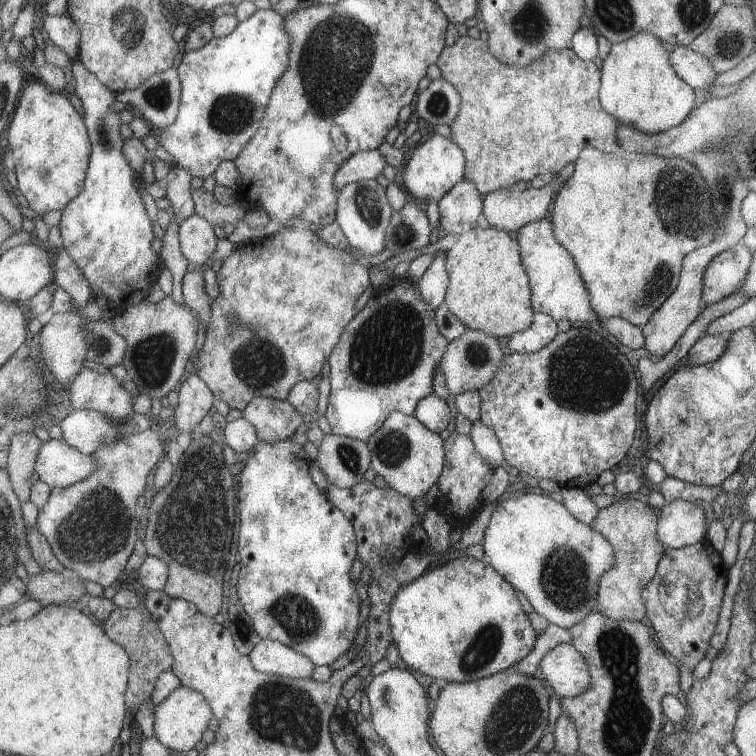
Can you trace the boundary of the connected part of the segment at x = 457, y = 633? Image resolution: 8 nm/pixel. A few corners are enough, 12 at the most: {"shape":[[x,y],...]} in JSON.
{"shape":[[461,556],[401,586],[400,664],[446,684],[519,663],[511,585]]}

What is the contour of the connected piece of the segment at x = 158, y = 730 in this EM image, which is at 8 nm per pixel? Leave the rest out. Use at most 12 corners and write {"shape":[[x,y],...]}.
{"shape":[[179,685],[153,708],[153,734],[172,753],[193,748],[211,718]]}

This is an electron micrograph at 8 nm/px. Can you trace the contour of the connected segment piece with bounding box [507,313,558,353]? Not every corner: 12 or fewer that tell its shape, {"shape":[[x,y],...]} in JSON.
{"shape":[[543,313],[529,328],[513,334],[513,353],[535,352],[558,333],[556,320]]}

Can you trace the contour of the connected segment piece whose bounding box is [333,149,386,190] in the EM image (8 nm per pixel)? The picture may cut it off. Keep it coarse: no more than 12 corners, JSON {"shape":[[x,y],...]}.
{"shape":[[378,149],[355,152],[337,168],[339,190],[375,179],[385,164]]}

